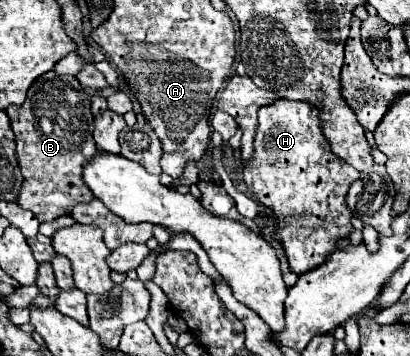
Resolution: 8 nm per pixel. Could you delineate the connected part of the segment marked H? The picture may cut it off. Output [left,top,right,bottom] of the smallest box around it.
[242,99,360,275]

